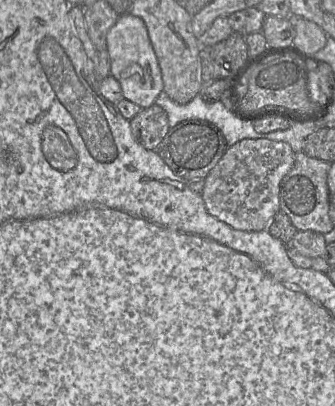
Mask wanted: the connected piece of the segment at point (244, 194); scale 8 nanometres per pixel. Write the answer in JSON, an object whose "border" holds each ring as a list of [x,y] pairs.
{"border":[[[244,139],[228,147],[223,157],[204,179],[201,195],[208,213],[239,231],[266,230],[280,210],[280,184],[292,169],[294,161],[294,151],[284,142]]]}

